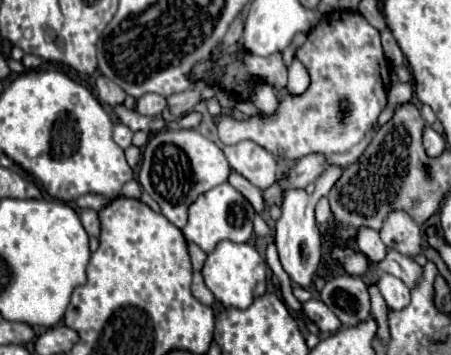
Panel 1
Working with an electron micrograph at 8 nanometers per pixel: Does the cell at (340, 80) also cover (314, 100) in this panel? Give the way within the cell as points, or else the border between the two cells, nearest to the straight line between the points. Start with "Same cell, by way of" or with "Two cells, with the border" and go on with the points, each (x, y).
Same cell, by way of (315, 100)

